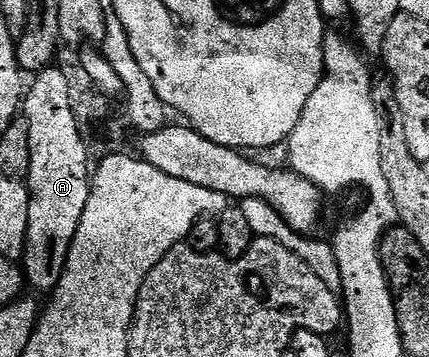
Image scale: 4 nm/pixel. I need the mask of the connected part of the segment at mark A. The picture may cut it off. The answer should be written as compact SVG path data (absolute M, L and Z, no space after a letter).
M51 66L33 77L34 85L26 96L24 115L28 122L28 146L32 150L32 166L28 177L30 205L28 206L28 234L26 250L22 253L20 267L24 280L38 292L53 293L62 277L64 263L64 236L62 240L62 220L77 221L84 218L84 206L88 206L88 194L92 177L88 174L87 138L82 137L84 128L78 124L73 113L69 84L62 70Z

